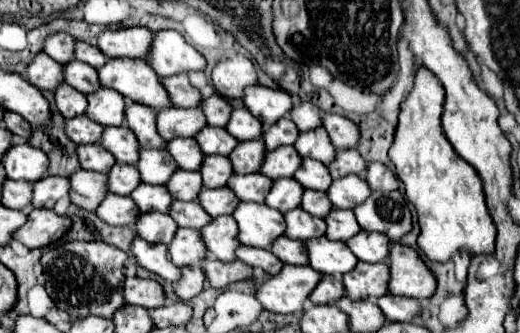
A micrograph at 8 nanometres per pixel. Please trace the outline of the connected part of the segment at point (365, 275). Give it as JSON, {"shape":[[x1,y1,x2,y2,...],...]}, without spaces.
{"shape":[[359,261,353,271,343,275,345,295,353,301,361,299,379,299,387,293,389,267,387,263,365,263]]}

